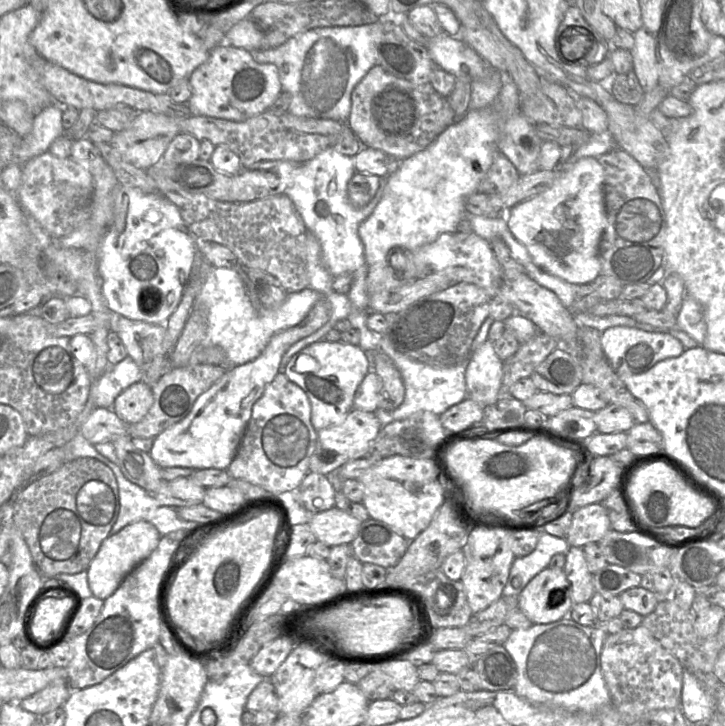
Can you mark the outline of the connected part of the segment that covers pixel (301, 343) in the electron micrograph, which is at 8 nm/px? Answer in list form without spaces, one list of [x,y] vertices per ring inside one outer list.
[[[214,267],[206,277],[194,304],[194,307],[198,306],[203,310],[207,318],[207,335],[202,346],[220,346],[227,356],[227,363],[223,366],[226,369],[246,364],[261,355],[274,334],[300,324],[311,308],[322,299],[325,299],[331,308],[329,320],[315,332],[295,342],[285,352],[280,362],[279,372],[284,372],[288,362],[296,353],[324,339],[339,320],[348,318],[352,312],[348,296],[336,292],[322,294],[307,287],[295,293],[288,293],[283,304],[275,310],[255,309],[249,301],[238,272],[232,268]]]

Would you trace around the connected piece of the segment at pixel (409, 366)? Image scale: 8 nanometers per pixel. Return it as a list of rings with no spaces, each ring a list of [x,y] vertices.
[[[392,354],[389,357],[401,374],[405,387],[405,396],[402,404],[397,409],[388,411],[378,408],[373,412],[381,426],[393,421],[404,420],[413,413],[422,410],[441,415],[448,408],[467,398],[465,373],[470,359],[466,358],[453,367],[441,368],[414,361],[402,354]]]

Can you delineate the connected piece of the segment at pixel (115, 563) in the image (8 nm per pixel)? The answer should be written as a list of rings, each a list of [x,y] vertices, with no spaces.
[[[144,520],[131,523],[115,535],[108,536],[87,569],[88,585],[93,596],[101,600],[111,596],[122,580],[155,550],[160,538],[157,528]]]

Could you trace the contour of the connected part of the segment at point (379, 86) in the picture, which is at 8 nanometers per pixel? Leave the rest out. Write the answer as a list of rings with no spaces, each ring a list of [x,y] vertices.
[[[374,65],[351,94],[349,128],[360,140],[362,148],[375,148],[402,161],[426,149],[447,127],[459,118],[447,97],[440,95],[430,82],[416,84]]]

